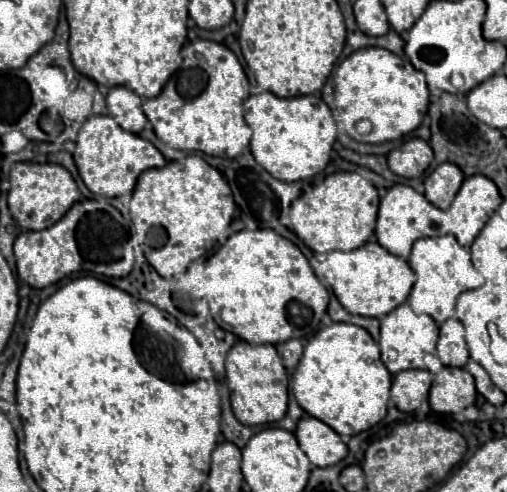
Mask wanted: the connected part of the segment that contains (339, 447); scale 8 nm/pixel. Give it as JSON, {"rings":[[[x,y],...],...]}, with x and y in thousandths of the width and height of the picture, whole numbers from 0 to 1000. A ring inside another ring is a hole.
{"rings":[[[594,850],[582,886],[594,915],[621,947],[657,947],[673,939],[684,923],[684,902],[673,894],[673,886],[629,850]]]}

